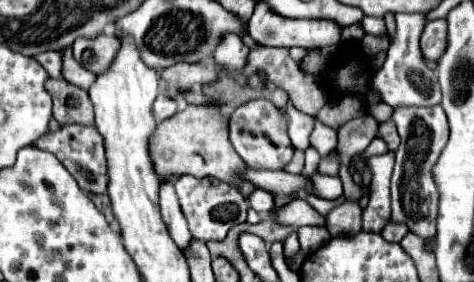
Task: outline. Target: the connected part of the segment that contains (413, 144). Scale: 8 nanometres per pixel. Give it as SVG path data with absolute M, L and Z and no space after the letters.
M441 105L433 107L395 107L393 117L401 135L401 145L395 151L397 161L391 179L391 219L405 223L411 233L425 241L435 239L435 217L439 193L431 177L431 167L437 163L441 149L449 139L449 123Z

